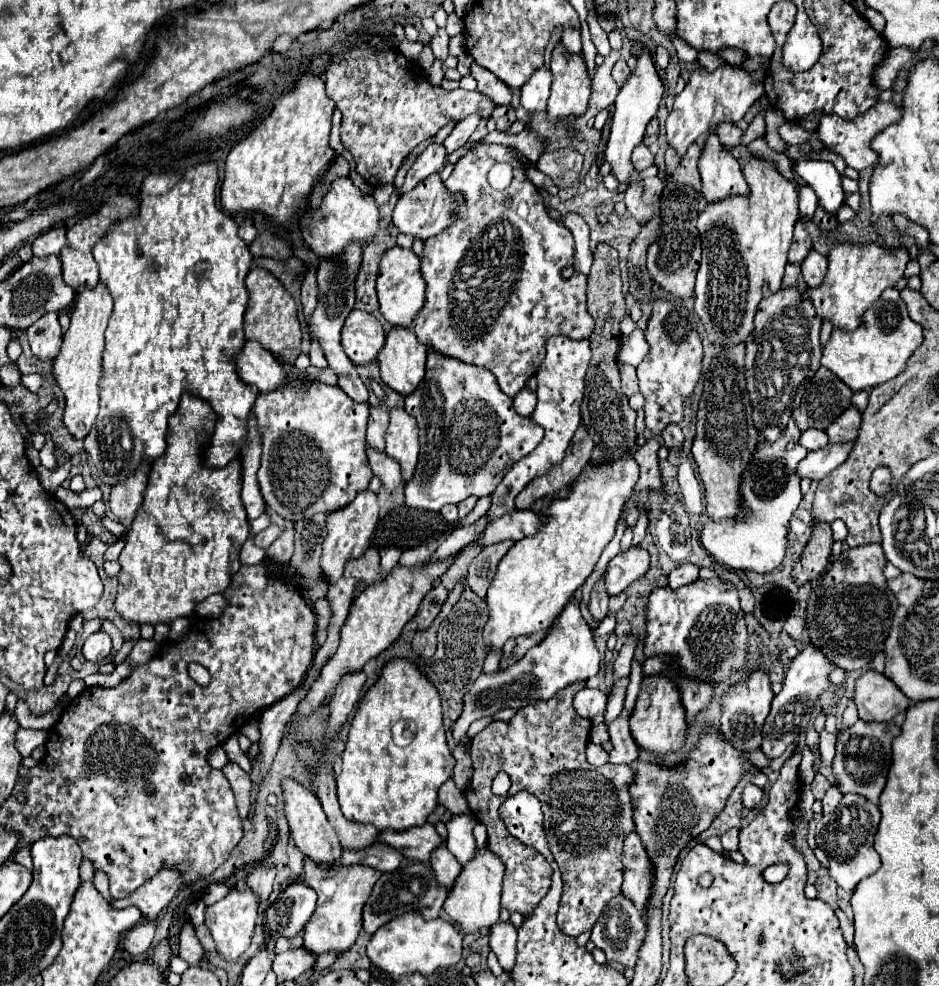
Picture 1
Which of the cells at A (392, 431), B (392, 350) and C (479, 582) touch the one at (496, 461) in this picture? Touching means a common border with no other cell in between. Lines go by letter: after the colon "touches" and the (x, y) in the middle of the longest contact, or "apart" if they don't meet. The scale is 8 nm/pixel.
A: touches (418, 441)
B: touches (423, 374)
C: apart

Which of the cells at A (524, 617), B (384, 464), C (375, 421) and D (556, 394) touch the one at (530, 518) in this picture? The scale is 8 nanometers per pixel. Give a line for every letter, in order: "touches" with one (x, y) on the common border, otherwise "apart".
A: touches (537, 528)
B: apart
C: apart
D: touches (502, 514)

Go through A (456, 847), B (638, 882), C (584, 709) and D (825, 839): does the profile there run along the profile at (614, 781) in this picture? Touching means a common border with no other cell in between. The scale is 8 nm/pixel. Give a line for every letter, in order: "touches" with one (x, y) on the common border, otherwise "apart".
A: touches (474, 816)
B: touches (621, 860)
C: touches (573, 705)
D: apart

